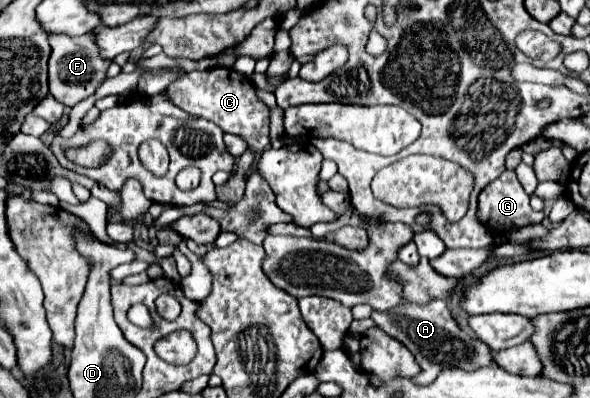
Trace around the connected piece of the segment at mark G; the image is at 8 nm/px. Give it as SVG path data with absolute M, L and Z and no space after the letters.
M504 171L504 175L484 187L478 199L478 215L494 235L506 235L512 229L542 223L544 219L544 213L532 211L528 193L522 189L514 171Z

